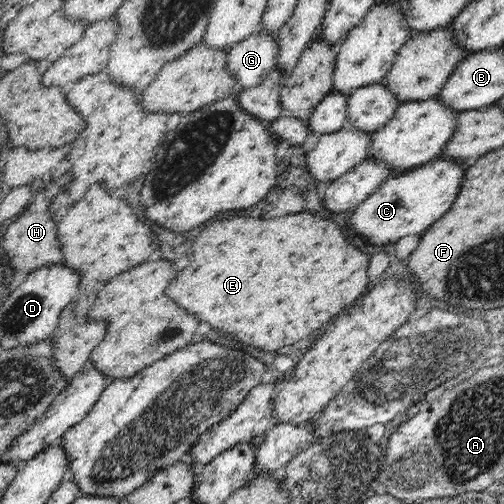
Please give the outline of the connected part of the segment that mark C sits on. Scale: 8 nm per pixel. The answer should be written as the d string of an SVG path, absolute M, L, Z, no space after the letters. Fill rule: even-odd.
M440 156L420 167L396 173L353 209L349 220L352 232L362 234L372 244L382 244L382 248L386 244L387 248L402 236L428 230L456 202L467 169L463 160Z

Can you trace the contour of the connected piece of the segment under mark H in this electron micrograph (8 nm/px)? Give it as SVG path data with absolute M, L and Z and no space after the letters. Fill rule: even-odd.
M67 169L67 171L54 174L50 181L37 185L38 194L28 205L26 212L4 227L5 239L3 246L4 250L6 250L6 256L8 256L8 260L10 260L10 264L14 269L26 270L30 274L30 272L41 266L63 262L64 249L60 245L60 239L58 239L57 235L59 220L52 215L50 206L52 206L52 200L60 192L68 190L72 180L74 180L74 173L72 173L72 170Z

